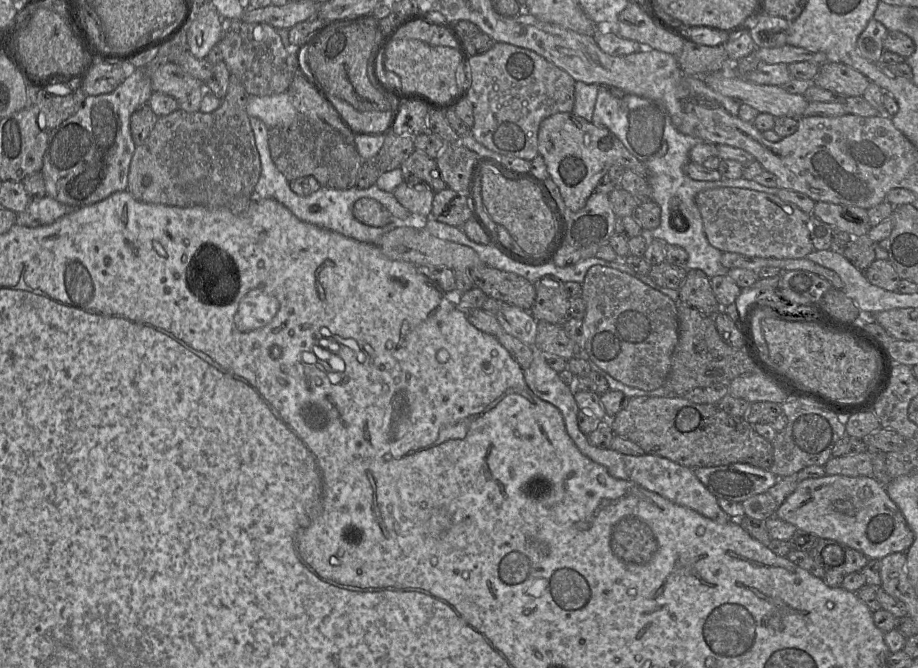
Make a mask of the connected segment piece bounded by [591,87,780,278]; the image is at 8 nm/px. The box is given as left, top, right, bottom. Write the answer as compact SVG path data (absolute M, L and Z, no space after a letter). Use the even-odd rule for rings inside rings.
M600 87L591 122L597 127L607 128L647 168L652 200L661 208L661 222L657 228L644 231L644 234L649 239L658 239L685 249L688 253L685 264L687 270L701 270L709 278L727 274L729 269L721 264L723 252L711 246L705 235L701 214L696 205L696 196L703 190L724 187L745 188L776 195L780 188L766 187L744 178L720 181L698 181L690 178L686 174L686 166L691 162L690 150L699 143L707 142L679 132L660 102L633 94L617 98L612 96L607 88ZM676 208L679 211L677 216Z

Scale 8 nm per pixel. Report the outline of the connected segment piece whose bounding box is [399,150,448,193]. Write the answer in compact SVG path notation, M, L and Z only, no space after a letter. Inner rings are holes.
M414 150L399 168L404 181L425 183L435 193L448 188L440 174L436 160L423 152Z

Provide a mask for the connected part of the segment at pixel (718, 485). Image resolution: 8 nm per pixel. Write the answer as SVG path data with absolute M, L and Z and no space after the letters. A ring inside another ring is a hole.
M732 463L693 469L700 482L717 500L742 503L746 499L766 493L778 480L769 469L748 463Z

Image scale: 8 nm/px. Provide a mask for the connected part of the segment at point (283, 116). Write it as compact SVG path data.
M288 92L270 96L249 95L246 112L249 117L262 120L268 128L288 127L298 114Z

